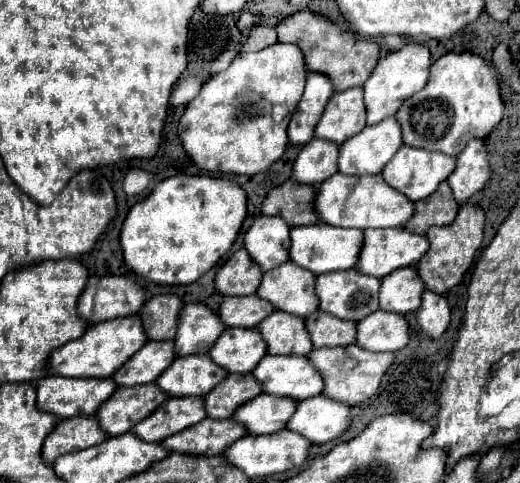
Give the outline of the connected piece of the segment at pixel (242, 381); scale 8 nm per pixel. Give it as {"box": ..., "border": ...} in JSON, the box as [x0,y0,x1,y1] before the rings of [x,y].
{"box":[204,374,260,418],"border":[[[230,374],[204,396],[210,418],[230,418],[242,404],[256,398],[260,386],[252,374]]]}

